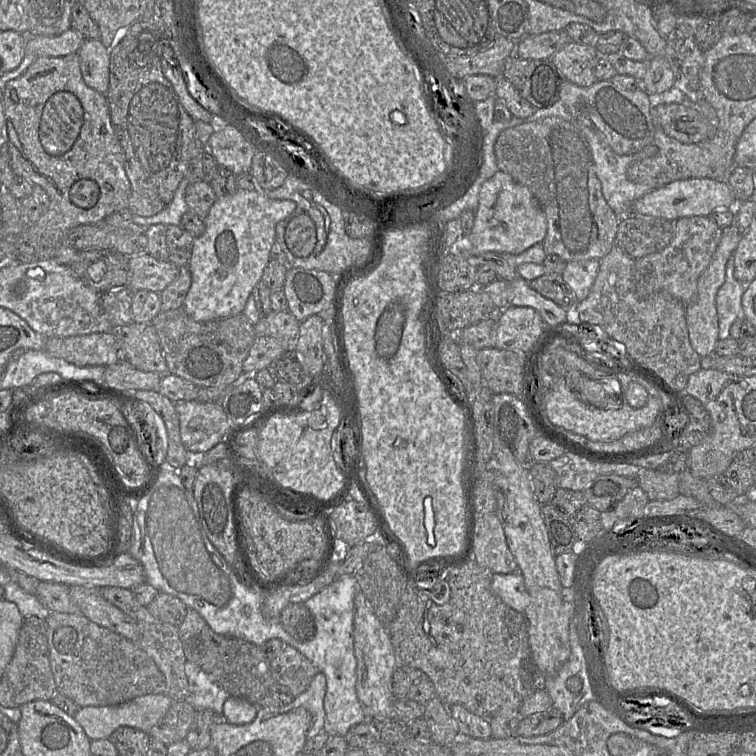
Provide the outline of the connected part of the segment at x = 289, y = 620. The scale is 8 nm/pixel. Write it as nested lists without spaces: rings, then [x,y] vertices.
[[[292,603],[283,608],[280,614],[282,626],[298,642],[311,640],[315,633],[315,621],[304,603]]]

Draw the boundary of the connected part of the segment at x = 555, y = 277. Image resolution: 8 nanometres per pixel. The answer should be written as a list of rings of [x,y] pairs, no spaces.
[[[544,274],[529,281],[532,289],[542,296],[552,300],[567,312],[574,312],[575,305],[579,302],[571,288],[562,279],[561,274]]]

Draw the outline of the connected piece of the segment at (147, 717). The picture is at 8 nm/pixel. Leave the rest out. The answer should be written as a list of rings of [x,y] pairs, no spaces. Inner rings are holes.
[[[149,694],[114,706],[88,706],[78,710],[74,720],[90,741],[108,739],[121,727],[130,727],[148,733],[165,716],[173,701],[165,694]]]

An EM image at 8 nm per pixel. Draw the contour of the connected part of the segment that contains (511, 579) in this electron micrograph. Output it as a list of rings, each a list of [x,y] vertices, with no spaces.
[[[519,571],[510,574],[494,573],[491,589],[505,604],[518,612],[524,612],[531,602],[524,578]]]

